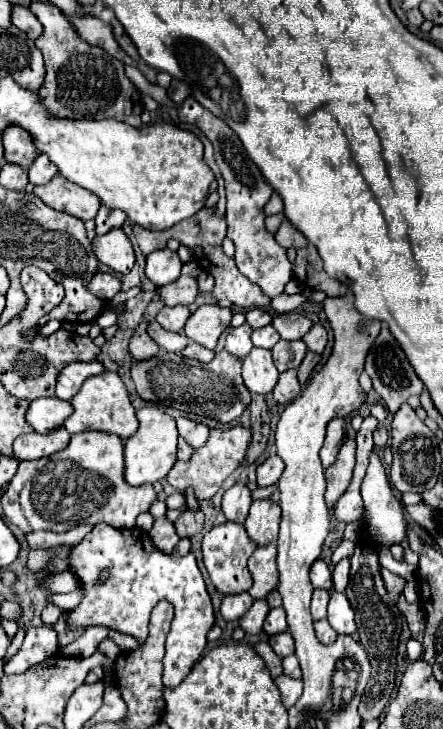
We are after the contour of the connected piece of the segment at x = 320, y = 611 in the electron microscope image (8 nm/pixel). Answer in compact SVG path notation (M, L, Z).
M315 589L313 591L313 601L311 601L311 613L313 613L315 621L319 621L327 615L327 603L329 603L329 591Z

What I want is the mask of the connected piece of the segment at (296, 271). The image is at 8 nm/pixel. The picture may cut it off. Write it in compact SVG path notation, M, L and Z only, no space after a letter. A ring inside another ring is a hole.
M313 245L297 249L297 259L293 265L293 275L301 285L325 291L327 297L339 297L347 293L347 285L329 277L323 269L323 261Z

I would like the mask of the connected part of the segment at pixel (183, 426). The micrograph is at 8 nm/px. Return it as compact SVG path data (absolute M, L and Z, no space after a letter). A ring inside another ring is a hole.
M177 417L177 429L179 429L179 435L195 449L205 445L209 435L209 427L205 423L197 423L187 417Z

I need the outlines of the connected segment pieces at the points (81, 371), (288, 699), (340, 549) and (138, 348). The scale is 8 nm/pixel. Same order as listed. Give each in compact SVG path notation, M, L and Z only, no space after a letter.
M73 361L69 363L61 373L59 373L59 379L57 379L57 389L55 389L55 395L59 399L65 399L65 401L71 401L85 379L93 377L93 375L99 375L103 373L105 367L99 363L99 361Z
M279 675L275 679L275 685L279 687L281 691L281 701L283 705L289 709L299 697L301 697L301 691L303 691L303 683L299 679L291 679L287 675Z
M344 539L331 556L331 564L336 565L341 559L351 557L354 553L355 543Z
M141 323L135 329L133 337L129 339L129 353L135 361L145 361L159 353L159 345L155 345L155 341L151 341L151 337L147 337L147 323Z

